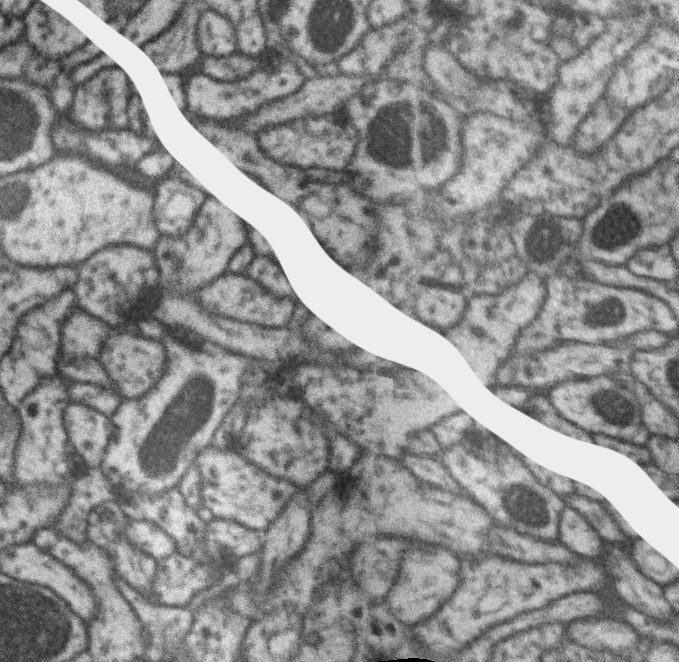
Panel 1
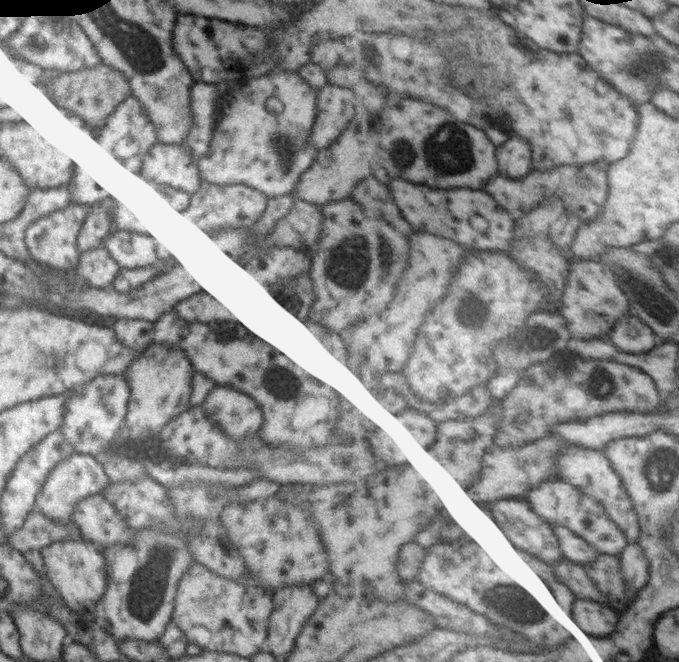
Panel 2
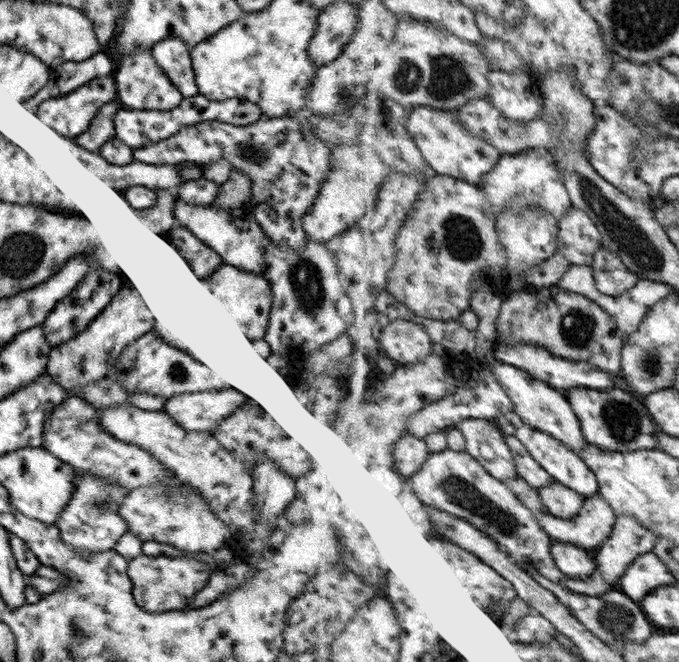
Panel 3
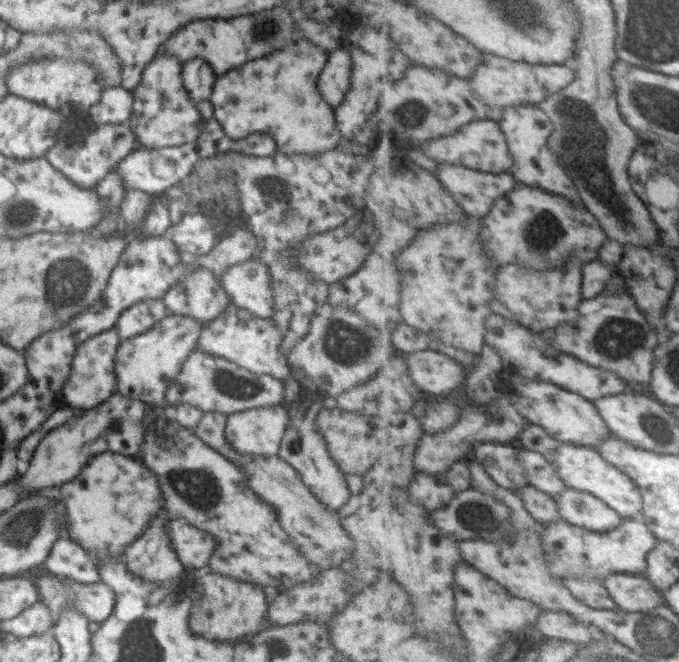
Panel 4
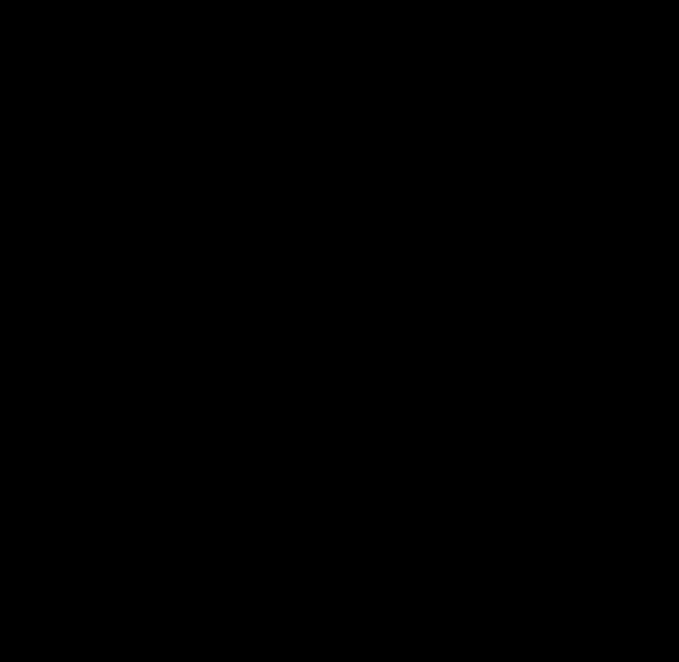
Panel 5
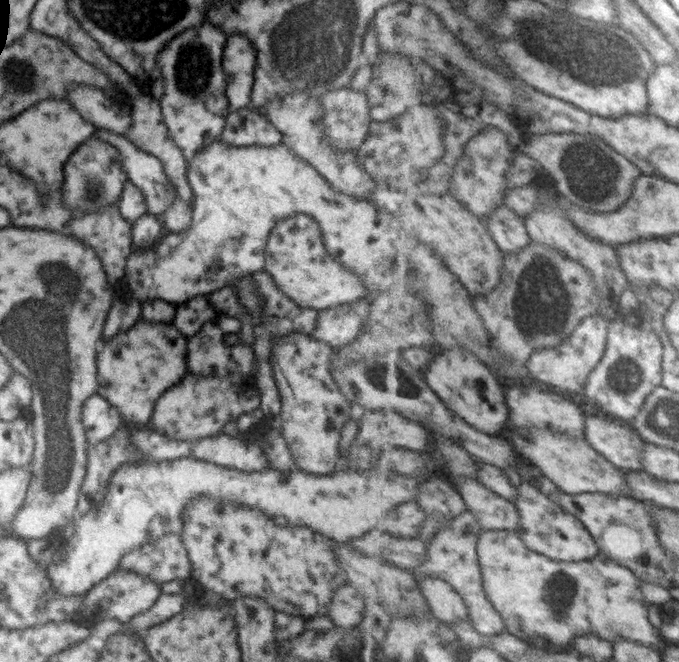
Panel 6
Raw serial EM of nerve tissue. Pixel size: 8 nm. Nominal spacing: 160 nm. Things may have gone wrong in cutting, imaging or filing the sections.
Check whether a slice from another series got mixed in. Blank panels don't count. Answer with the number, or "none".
none

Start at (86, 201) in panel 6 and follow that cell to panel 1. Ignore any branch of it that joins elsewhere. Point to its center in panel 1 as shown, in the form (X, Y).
(101, 103)

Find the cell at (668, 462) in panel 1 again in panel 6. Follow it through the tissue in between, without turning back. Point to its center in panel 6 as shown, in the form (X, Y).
(557, 601)

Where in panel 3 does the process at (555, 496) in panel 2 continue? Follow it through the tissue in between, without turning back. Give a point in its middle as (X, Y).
(565, 465)

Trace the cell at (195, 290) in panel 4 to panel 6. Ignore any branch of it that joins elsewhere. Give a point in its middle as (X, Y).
(189, 316)

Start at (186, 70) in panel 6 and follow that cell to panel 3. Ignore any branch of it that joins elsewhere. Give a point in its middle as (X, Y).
(140, 84)

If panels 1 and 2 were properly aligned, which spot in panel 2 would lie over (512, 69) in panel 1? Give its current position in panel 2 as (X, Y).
(460, 180)

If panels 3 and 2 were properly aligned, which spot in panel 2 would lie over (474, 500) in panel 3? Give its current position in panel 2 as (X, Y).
(486, 593)

